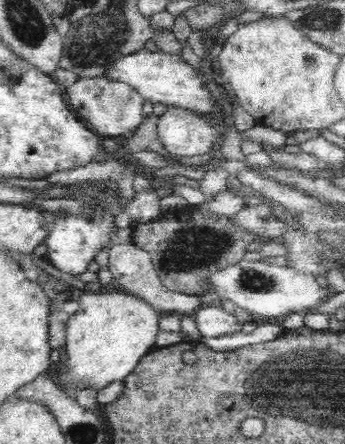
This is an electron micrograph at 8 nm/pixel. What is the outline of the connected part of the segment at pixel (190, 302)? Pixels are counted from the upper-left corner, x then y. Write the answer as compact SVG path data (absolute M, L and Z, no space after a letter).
M129 243L111 245L108 253L108 268L117 286L124 291L145 298L154 309L158 308L160 311L169 311L169 313L175 315L183 314L187 316L188 314L196 313L200 308L204 307L197 296L165 288L153 267L151 254L147 250L139 249L136 245Z

